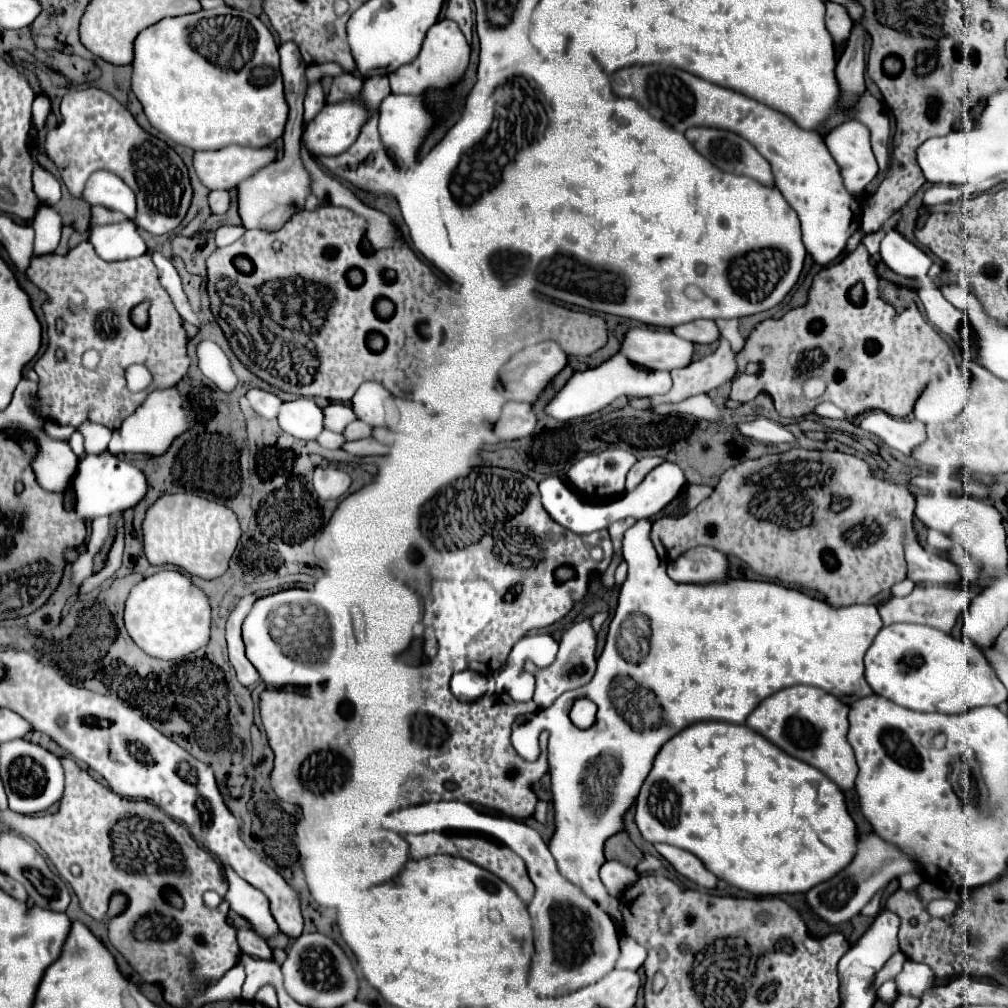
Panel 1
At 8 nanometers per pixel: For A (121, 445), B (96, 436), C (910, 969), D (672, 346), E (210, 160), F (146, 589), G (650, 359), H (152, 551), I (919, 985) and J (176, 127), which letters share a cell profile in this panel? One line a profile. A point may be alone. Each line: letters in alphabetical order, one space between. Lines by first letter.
A
B
C I
D G
E
F
H
J

